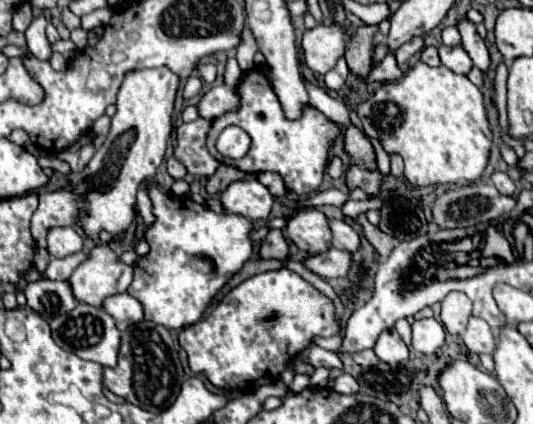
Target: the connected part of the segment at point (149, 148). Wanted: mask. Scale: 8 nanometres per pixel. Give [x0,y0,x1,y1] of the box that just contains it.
[31,67,179,249]

